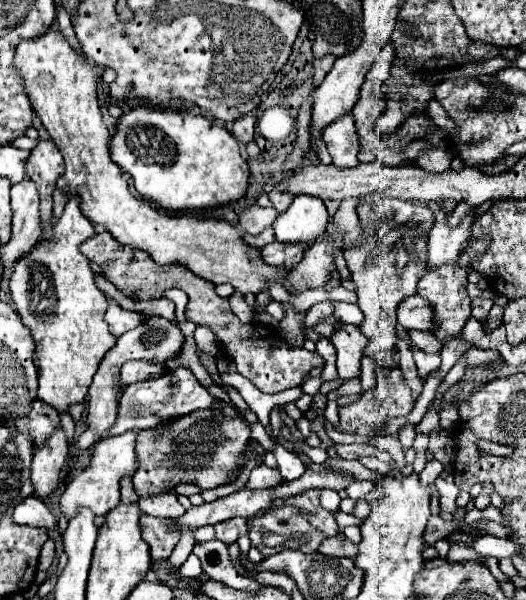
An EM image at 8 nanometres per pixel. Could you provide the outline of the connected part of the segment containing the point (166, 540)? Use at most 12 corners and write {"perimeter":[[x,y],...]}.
{"perimeter":[[144,514],[144,540],[152,566],[170,558],[180,540],[166,530],[166,520]]}

